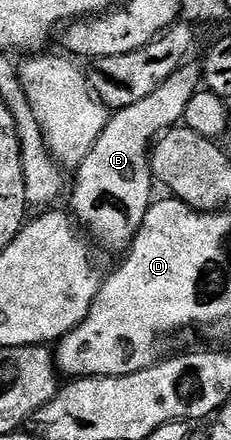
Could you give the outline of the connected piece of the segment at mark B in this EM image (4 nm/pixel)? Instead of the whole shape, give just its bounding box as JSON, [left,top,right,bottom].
[71,63,202,255]

